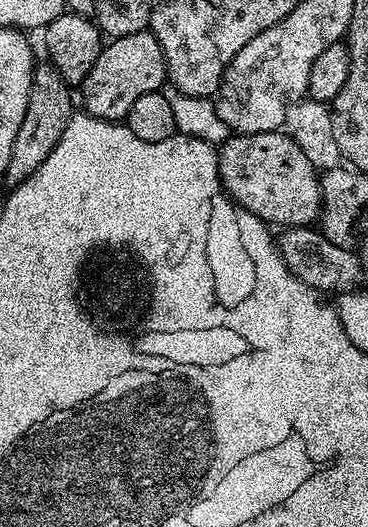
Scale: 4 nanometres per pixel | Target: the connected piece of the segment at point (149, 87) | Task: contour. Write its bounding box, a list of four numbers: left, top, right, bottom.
[79,29,166,121]

